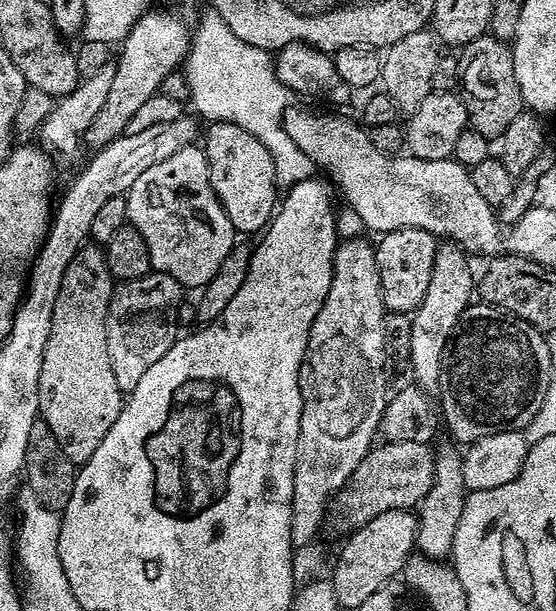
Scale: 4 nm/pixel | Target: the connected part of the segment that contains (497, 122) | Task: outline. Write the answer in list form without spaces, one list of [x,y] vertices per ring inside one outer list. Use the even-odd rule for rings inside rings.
[[[486,34],[475,38],[475,42],[464,45],[463,52],[465,52],[465,60],[463,56],[463,67],[459,72],[459,84],[462,89],[465,87],[466,93],[464,92],[464,95],[469,99],[467,107],[469,109],[470,125],[475,130],[479,130],[479,134],[490,138],[499,138],[507,130],[507,126],[511,125],[516,116],[523,111],[519,82],[515,78],[512,47],[499,37]]]

